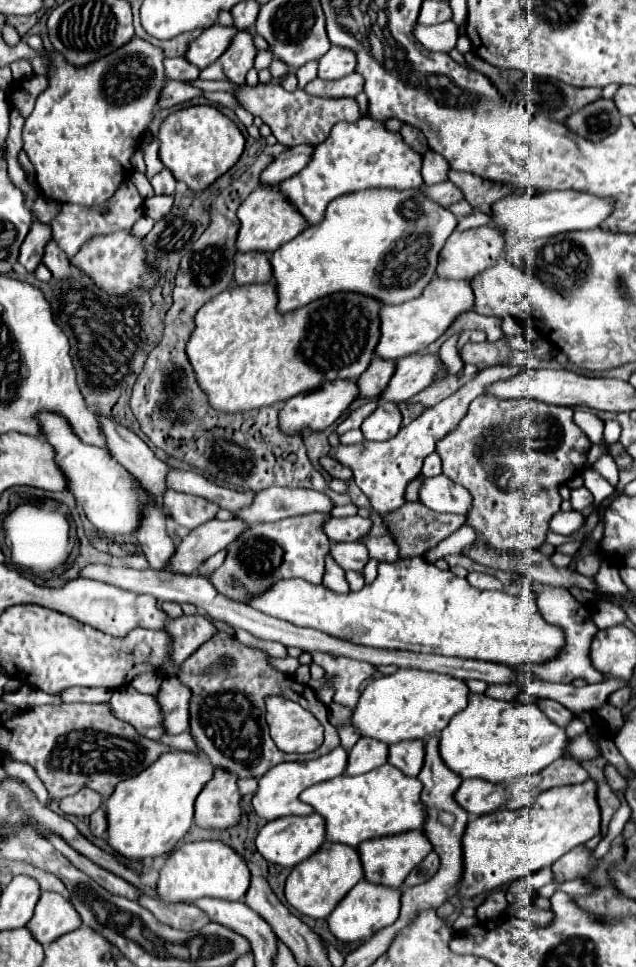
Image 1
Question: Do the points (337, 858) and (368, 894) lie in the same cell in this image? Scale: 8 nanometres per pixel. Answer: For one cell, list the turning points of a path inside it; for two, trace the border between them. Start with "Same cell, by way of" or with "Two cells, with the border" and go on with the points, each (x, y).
Two cells, with the border (326, 919), (331, 914), (331, 911), (335, 909), (337, 903), (364, 878)

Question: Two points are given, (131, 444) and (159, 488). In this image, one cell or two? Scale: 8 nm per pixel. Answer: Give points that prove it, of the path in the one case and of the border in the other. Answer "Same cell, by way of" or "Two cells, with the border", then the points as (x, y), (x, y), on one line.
Same cell, by way of (145, 465)

